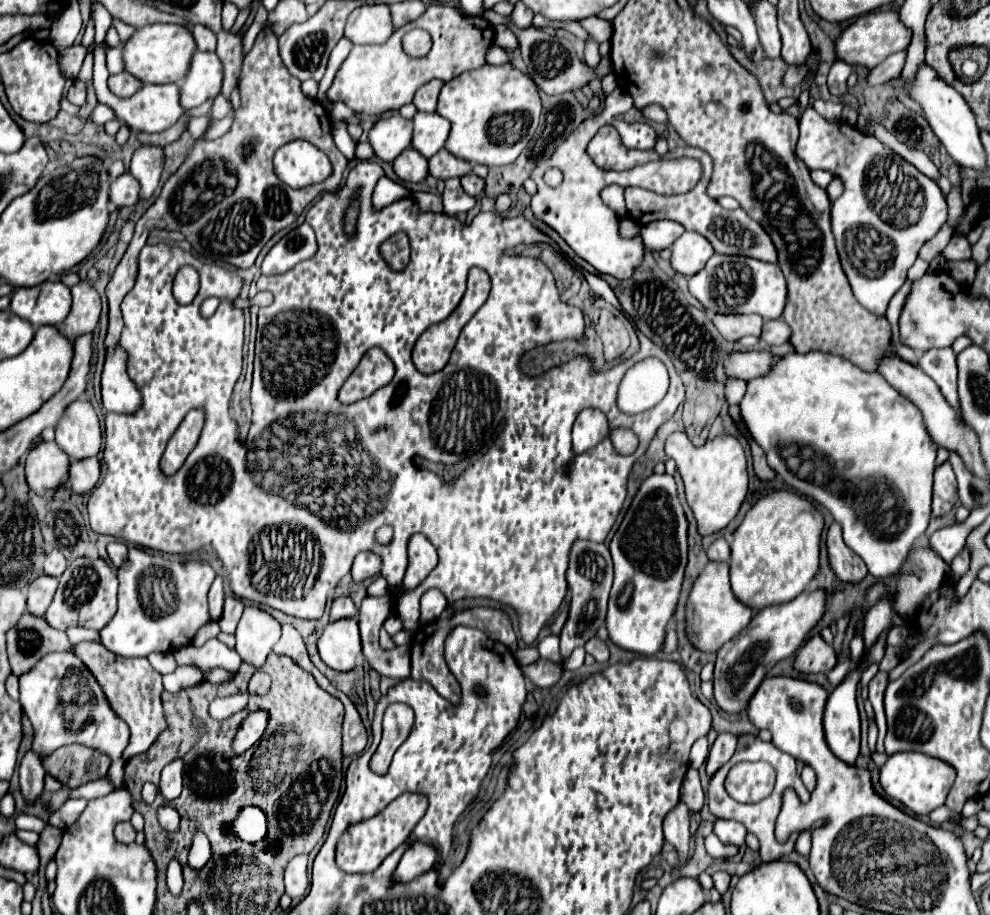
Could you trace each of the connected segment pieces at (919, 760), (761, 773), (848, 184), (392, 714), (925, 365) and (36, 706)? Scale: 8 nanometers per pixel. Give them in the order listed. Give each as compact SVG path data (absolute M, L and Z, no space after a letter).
M898 752L888 756L888 762L880 768L880 784L888 796L902 802L914 814L930 814L934 808L944 806L948 790L954 782L954 768L940 758L932 758L916 752Z
M740 762L726 776L726 790L738 802L760 802L770 796L776 772L766 762Z
M812 106L806 108L800 120L796 156L808 170L828 170L834 178L842 180L844 192L830 208L840 264L854 298L868 312L886 316L888 302L906 282L906 272L914 264L918 248L948 218L944 192L932 178L910 166L898 154L892 154L886 146L884 156L880 156L880 142L874 136L866 136L846 122L828 122Z
M393 703L388 706L382 721L382 742L370 760L370 768L374 772L386 772L394 752L410 734L414 719L414 711L407 704Z
M930 348L926 350L920 360L918 366L938 384L942 396L946 398L946 402L956 410L958 418L960 416L960 406L958 406L958 390L956 390L956 354L952 352L952 348Z
M64 650L64 652L50 652L46 654L42 660L38 660L38 664L28 670L22 678L20 678L20 704L24 708L24 712L28 714L32 726L34 726L34 750L36 754L50 754L52 750L64 746L64 744L84 744L90 748L100 750L102 754L110 756L112 764L108 768L108 780L112 782L114 788L124 786L124 760L122 760L122 752L128 744L130 738L130 728L128 724L124 724L124 720L120 720L120 716L116 716L116 712L112 710L110 702L106 700L100 684L94 680L94 676L90 674L90 670L82 664L82 660L78 656L74 656L72 652Z

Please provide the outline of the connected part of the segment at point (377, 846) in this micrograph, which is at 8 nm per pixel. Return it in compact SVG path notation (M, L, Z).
M402 794L398 800L388 804L380 814L350 826L346 830L346 834L342 836L342 840L338 842L338 852L336 852L338 868L342 868L344 872L372 872L372 870L376 870L376 866L380 866L380 862L394 848L398 848L402 842L406 842L408 834L412 832L414 826L404 824L406 822L404 818L414 818L414 802L418 802L418 798L424 798L424 796L422 794Z

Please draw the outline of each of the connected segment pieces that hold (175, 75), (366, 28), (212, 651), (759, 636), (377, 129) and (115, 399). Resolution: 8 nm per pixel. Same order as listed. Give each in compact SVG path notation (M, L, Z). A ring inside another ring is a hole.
M152 24L134 32L134 36L124 44L126 72L134 74L144 84L180 84L188 70L192 56L196 52L196 40L190 28L180 24Z
M386 4L360 6L350 14L346 24L346 36L354 44L384 44L392 32L392 16Z
M218 638L208 640L202 648L186 646L178 648L174 652L174 658L178 664L196 664L204 674L212 668L226 668L226 670L238 670L242 664L242 658L236 650L222 644Z
M816 588L814 592L798 594L794 600L760 608L740 634L718 650L714 668L714 700L718 706L728 714L744 710L752 692L756 692L770 668L778 660L792 656L802 646L808 632L822 620L826 604L828 592L824 588Z
M398 116L380 118L374 128L370 130L370 144L386 162L394 162L402 150L410 148L412 144L412 120Z
M122 346L108 348L102 372L102 404L106 412L134 414L142 406L142 394L128 376L128 356Z

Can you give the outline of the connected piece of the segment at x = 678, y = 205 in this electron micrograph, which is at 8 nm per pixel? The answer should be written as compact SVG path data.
M702 172L702 180L692 188L688 194L678 194L678 196L660 196L650 190L640 190L640 188L626 188L626 208L632 220L638 224L648 224L652 220L674 220L682 224L686 230L694 230L702 234L718 254L740 254L740 256L750 256L756 260L764 262L776 262L776 252L774 244L770 244L770 236L762 230L762 226L754 220L748 218L748 214L738 208L738 210L724 210L714 198L708 196L706 188L710 184L710 176Z

